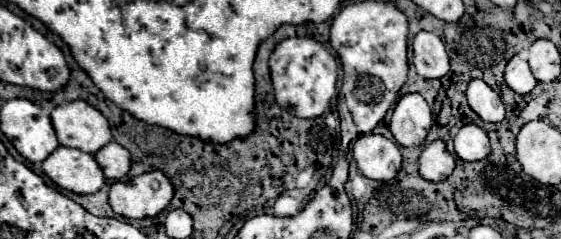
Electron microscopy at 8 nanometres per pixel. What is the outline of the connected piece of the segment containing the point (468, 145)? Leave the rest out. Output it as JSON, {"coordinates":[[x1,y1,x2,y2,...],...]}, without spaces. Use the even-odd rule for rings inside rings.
{"coordinates":[[470,123,464,125,454,137,454,149,464,161,480,161,490,153,490,141,484,129]]}

